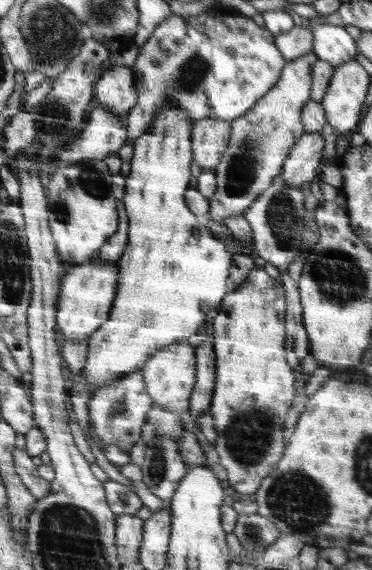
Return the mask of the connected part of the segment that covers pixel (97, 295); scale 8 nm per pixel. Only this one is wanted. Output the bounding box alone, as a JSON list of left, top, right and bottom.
[58,261,118,341]

